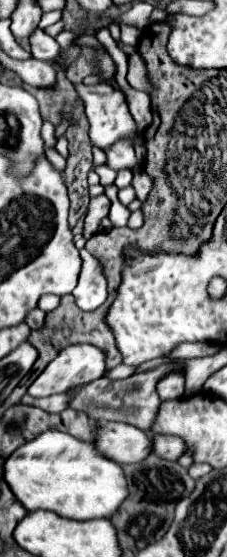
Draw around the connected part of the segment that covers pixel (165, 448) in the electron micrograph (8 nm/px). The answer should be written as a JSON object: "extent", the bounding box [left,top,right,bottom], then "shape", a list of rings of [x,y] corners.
{"extent":[154,436,186,460],"shape":[[[154,436],[154,454],[166,460],[178,460],[186,452],[186,444],[178,436]]]}

